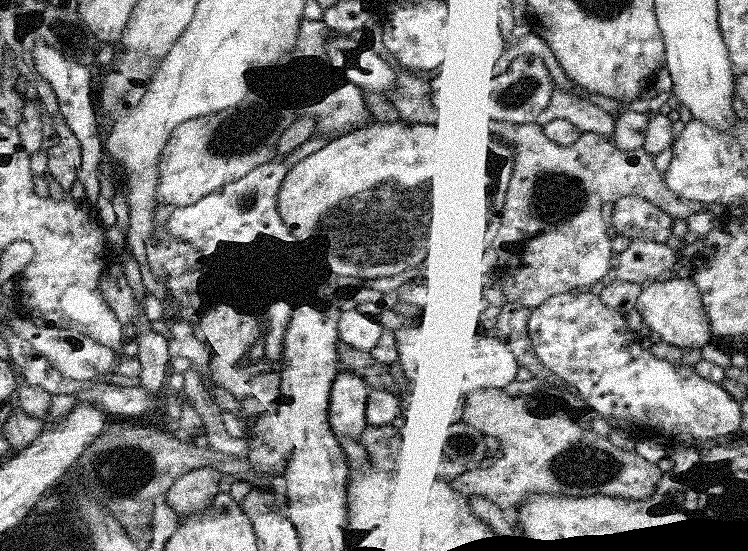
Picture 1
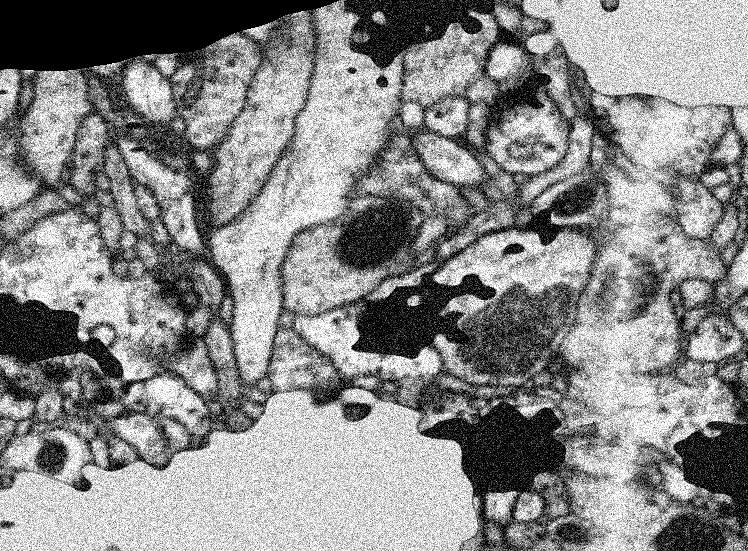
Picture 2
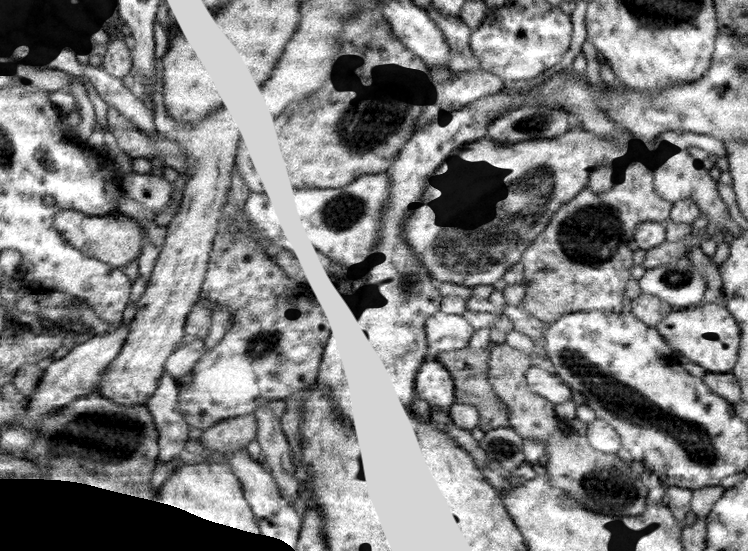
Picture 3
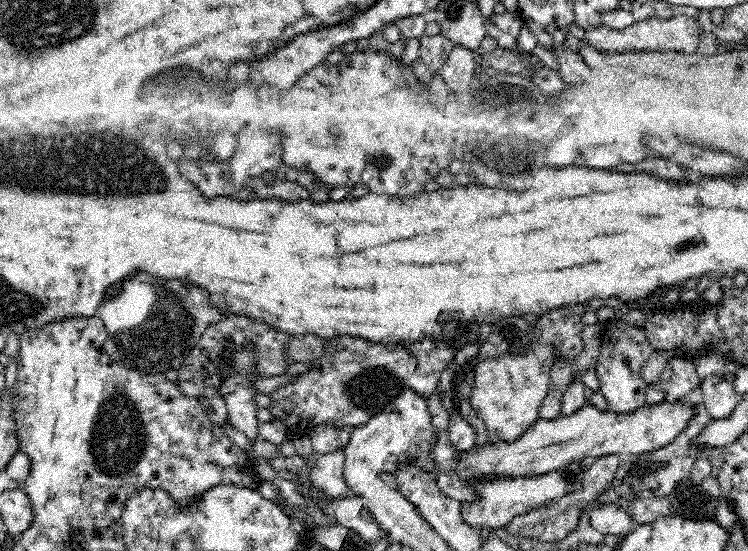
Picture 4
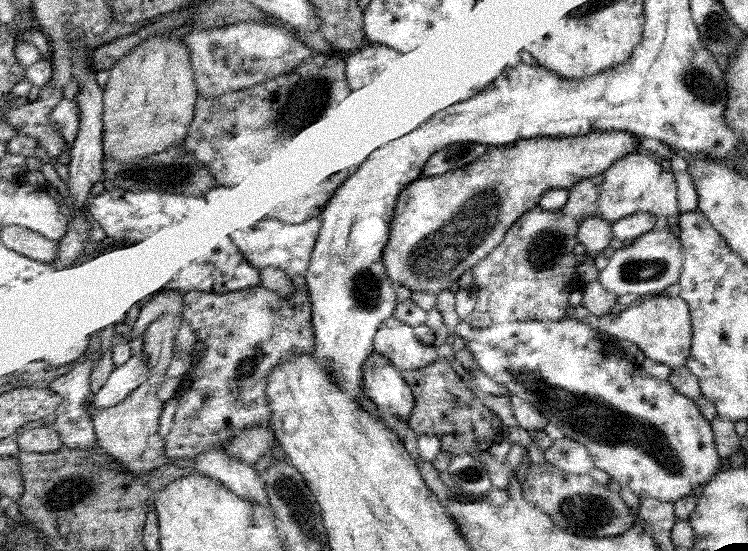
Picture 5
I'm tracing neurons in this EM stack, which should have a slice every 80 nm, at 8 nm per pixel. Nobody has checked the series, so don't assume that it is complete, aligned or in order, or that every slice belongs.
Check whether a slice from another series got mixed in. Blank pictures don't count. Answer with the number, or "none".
4

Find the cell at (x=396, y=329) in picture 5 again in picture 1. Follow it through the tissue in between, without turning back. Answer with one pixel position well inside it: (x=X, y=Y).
(x=360, y=331)

